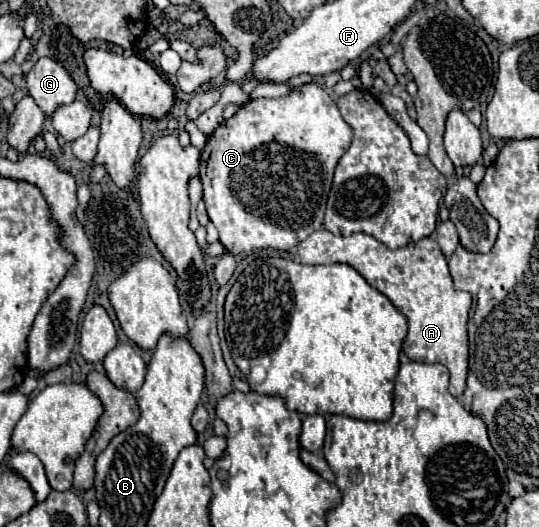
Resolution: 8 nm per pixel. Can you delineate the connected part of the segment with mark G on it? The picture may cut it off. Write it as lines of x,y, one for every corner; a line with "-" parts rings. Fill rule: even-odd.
38,59
28,73
28,95
38,103
46,117
58,107
72,103
76,89
70,73
54,59

